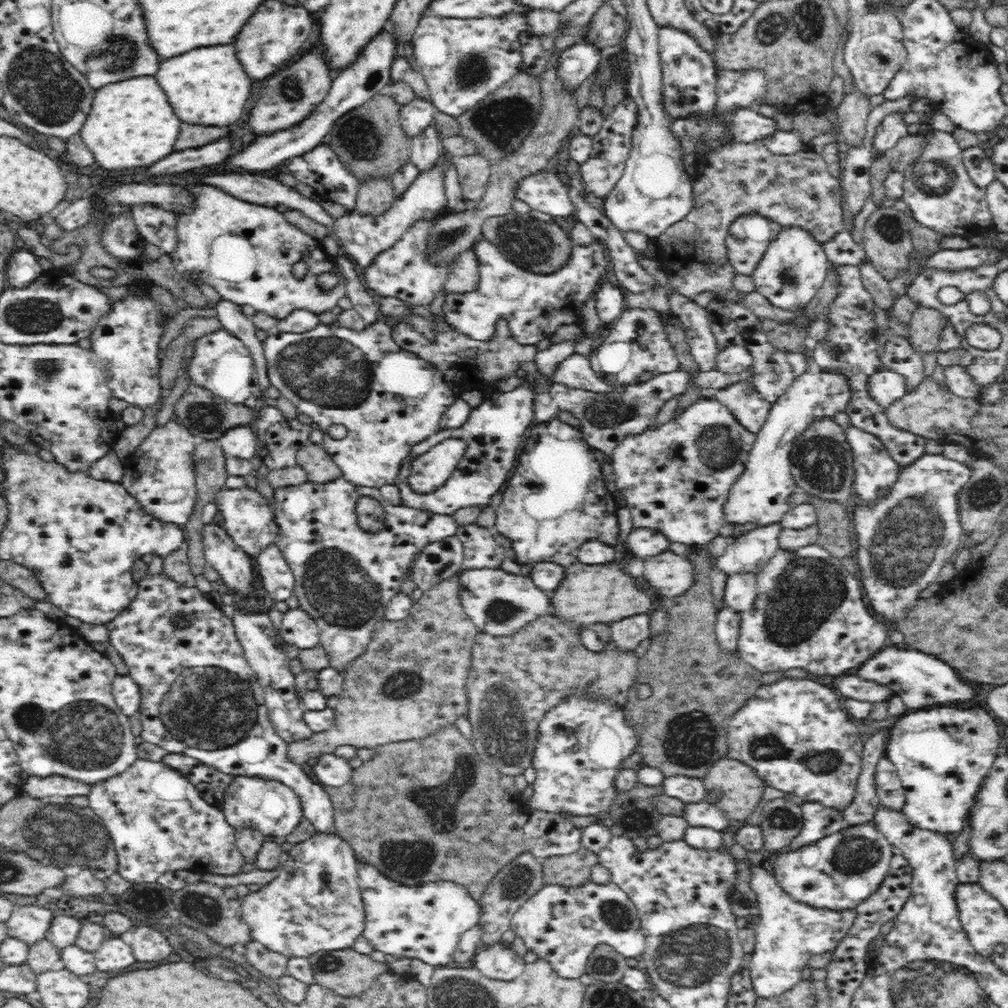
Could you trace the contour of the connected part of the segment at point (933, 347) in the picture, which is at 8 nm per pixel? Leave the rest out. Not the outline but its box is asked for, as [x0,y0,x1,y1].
[908,306,951,353]

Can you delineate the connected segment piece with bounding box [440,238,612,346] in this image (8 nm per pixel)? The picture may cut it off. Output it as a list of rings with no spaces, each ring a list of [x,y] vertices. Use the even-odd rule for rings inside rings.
[[[480,238],[473,246],[479,262],[478,280],[476,288],[466,294],[446,294],[446,300],[442,306],[441,318],[457,335],[466,336],[468,339],[479,342],[491,342],[497,337],[495,334],[495,324],[498,319],[506,319],[511,327],[512,339],[522,346],[535,346],[545,337],[552,336],[560,326],[568,324],[582,325],[582,312],[584,304],[594,298],[594,294],[600,290],[602,278],[612,272],[611,261],[607,254],[605,245],[594,239],[589,245],[573,245],[570,250],[568,262],[551,274],[538,274],[518,267],[498,249],[498,246]]]

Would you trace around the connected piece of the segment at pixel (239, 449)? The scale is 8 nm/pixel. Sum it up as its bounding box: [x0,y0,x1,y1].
[216,425,257,460]

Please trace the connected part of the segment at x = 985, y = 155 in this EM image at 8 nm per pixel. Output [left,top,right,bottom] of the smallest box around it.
[964,147,997,189]

